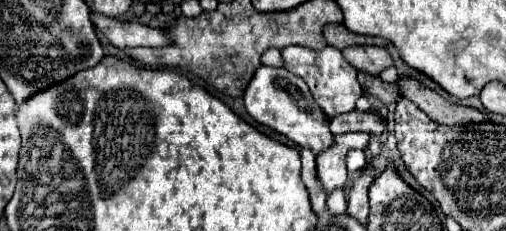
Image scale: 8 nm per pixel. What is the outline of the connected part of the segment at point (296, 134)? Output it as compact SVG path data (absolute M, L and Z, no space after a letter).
M259 66L255 70L253 80L245 88L243 94L245 108L253 120L263 126L273 128L275 132L287 136L301 148L309 148L313 154L321 154L325 148L333 144L333 134L329 130L329 120L317 106L315 98L311 96L309 86L295 74L285 68L267 68Z

